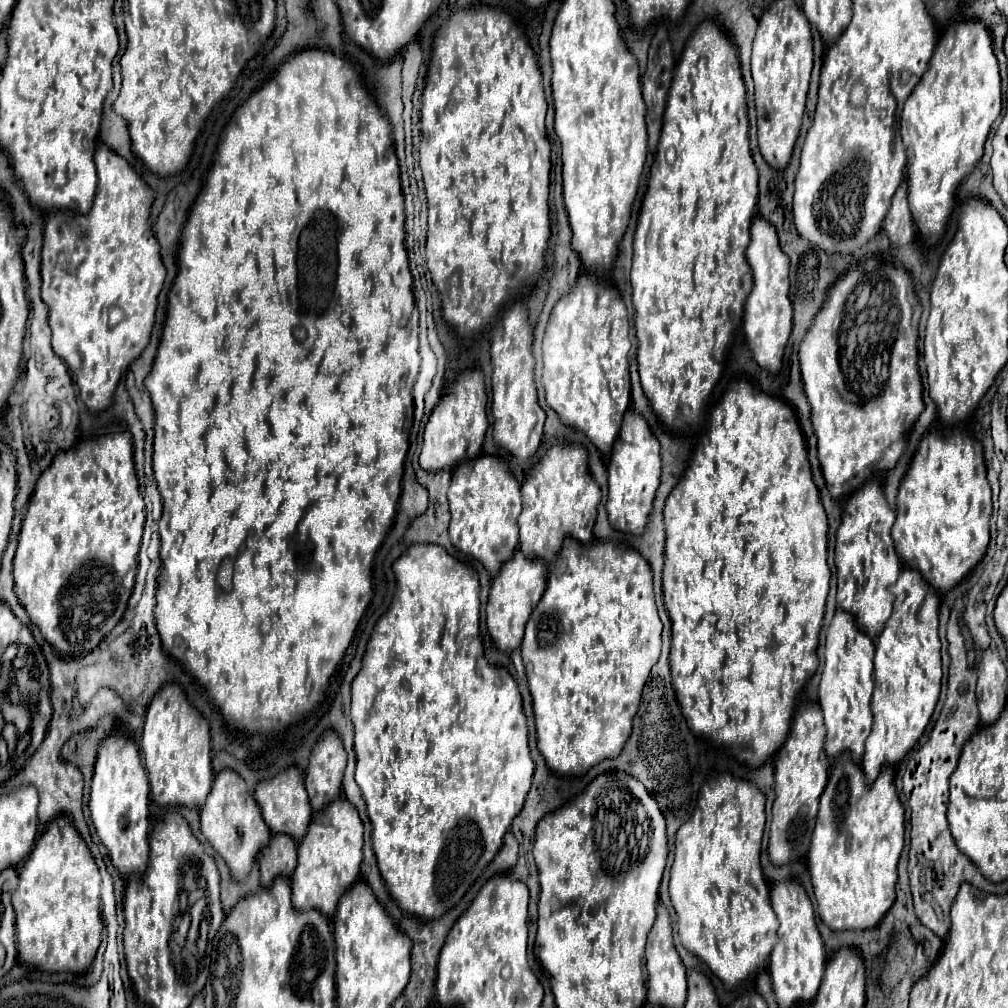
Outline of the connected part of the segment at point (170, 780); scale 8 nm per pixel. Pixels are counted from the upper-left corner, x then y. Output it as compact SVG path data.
M179 684L163 686L147 708L141 754L151 782L151 798L155 804L181 804L201 808L211 790L211 736L207 720L191 706Z

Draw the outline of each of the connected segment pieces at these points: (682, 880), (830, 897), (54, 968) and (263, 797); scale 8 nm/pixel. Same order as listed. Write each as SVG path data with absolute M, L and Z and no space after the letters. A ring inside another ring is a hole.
M723 774L705 782L699 792L697 807L677 832L669 894L677 912L679 938L683 948L701 958L727 990L733 990L751 974L763 970L769 964L773 944L777 944L777 918L769 900L771 886L767 884L759 864L765 818L765 796L757 786Z
M849 752L841 754L831 768L827 788L821 796L817 824L807 854L807 866L819 904L819 916L831 930L867 930L875 928L883 920L895 902L897 862L903 850L903 832L903 806L893 784L893 768L885 766L875 784L867 786L861 766L851 760Z
M61 816L49 822L25 860L19 888L13 894L19 960L41 972L85 974L95 960L103 932L99 886L99 868L71 820Z
M287 768L281 774L277 774L275 778L259 782L255 788L255 800L261 806L265 824L269 826L269 830L273 834L287 834L297 842L305 838L305 828L309 826L313 810L309 806L309 796L305 792L303 774L299 768Z

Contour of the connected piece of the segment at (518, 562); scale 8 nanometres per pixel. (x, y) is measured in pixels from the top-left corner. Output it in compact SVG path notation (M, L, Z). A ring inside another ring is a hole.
M519 550L515 556L503 564L501 572L493 578L489 602L487 602L487 632L497 646L497 650L511 654L523 642L525 624L541 600L547 584L547 568L543 560L527 560Z

